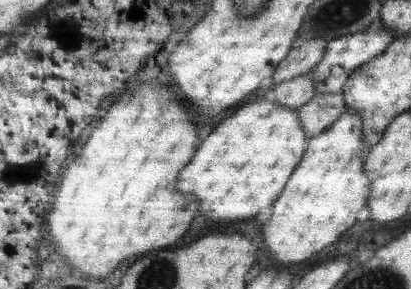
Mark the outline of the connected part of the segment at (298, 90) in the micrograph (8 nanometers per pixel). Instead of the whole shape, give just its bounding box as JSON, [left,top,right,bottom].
[273,74,315,109]

